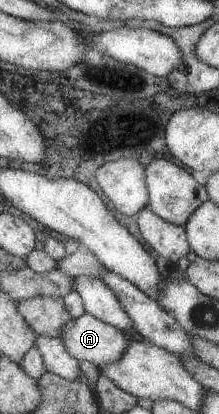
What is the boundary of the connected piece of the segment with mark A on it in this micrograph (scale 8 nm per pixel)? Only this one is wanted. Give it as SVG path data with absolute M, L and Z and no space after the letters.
M88 312L64 326L62 340L72 356L96 367L121 360L131 342L119 328Z

